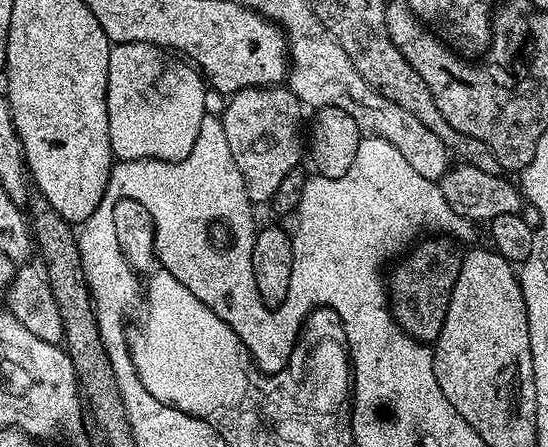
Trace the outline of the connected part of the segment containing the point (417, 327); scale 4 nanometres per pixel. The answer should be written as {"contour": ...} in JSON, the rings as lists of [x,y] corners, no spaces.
{"contour":[[[444,234],[417,239],[395,261],[396,269],[392,277],[387,277],[386,291],[392,317],[406,335],[421,342],[436,341],[444,325],[450,294],[454,290],[454,282],[458,282],[458,270],[462,270],[463,261],[461,245]]]}

